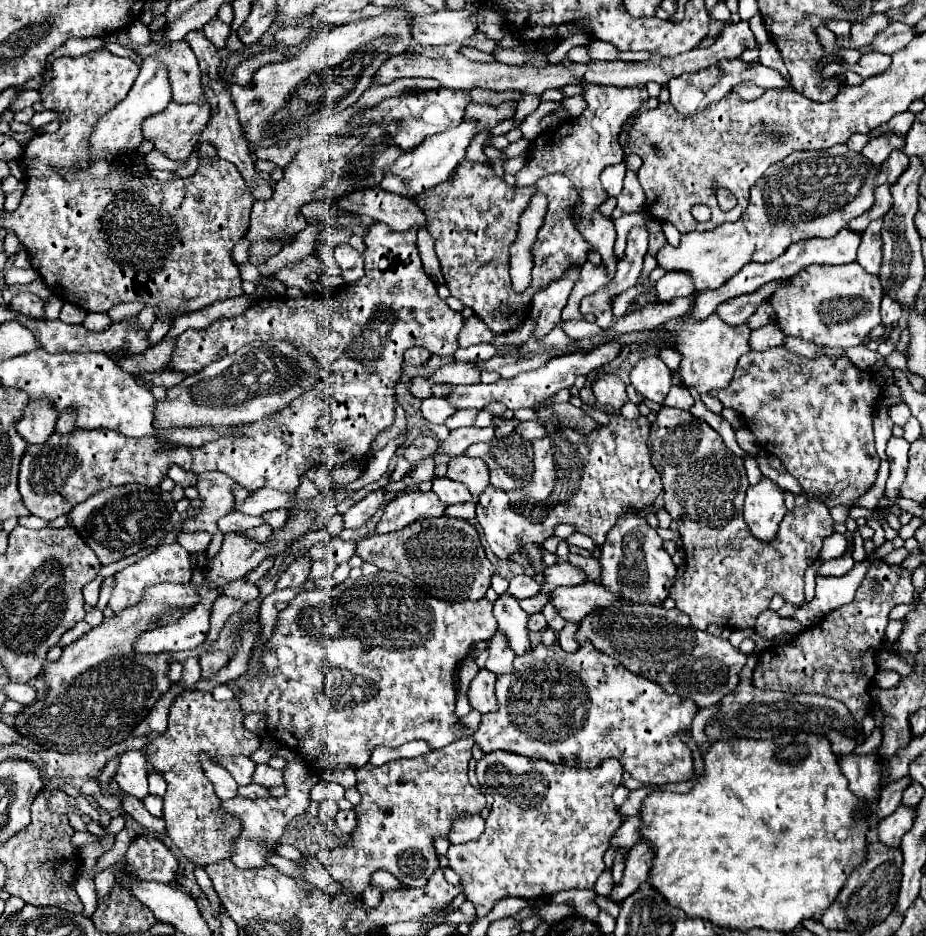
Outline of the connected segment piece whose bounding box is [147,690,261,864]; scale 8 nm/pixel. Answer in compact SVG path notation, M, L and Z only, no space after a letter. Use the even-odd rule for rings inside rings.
M185 690L169 708L167 732L155 738L147 748L147 760L167 780L167 794L163 796L163 820L167 822L167 834L195 864L197 860L199 864L213 864L217 860L231 858L235 840L243 830L241 820L221 808L221 800L197 760L201 750L213 762L217 756L251 757L261 742L253 732L243 728L243 718L245 716L237 700L217 702L211 692Z

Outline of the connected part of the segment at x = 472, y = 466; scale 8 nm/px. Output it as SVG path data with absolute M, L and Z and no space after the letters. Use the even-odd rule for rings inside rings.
M451 458L445 476L465 484L473 496L479 496L489 486L489 470L485 468L485 462L479 458Z

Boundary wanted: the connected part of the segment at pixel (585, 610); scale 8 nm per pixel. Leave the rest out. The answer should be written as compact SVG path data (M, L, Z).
M595 582L571 586L571 588L569 586L557 588L549 596L549 600L555 606L555 610L559 612L559 616L567 622L579 622L581 618L585 618L595 608L623 602L619 594L613 594Z

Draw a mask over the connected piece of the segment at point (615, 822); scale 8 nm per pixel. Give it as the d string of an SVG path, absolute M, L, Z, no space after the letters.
M501 750L485 754L477 762L479 786L493 796L485 832L477 840L459 846L451 844L447 850L449 868L463 878L463 894L475 904L477 916L487 916L495 902L505 896L535 900L569 888L593 888L605 870L603 854L609 848L609 840L623 822L611 800L613 790L621 784L621 774L623 766L615 758L601 762L593 770L581 770Z

